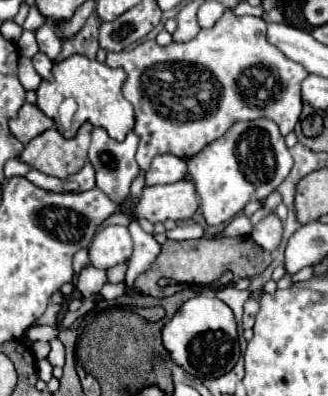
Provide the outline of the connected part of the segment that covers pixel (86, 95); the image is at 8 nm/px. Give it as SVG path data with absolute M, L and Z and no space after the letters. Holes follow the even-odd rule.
M73 55L61 63L55 63L53 77L49 81L41 81L41 85L37 89L37 107L57 123L59 133L67 139L75 137L77 129L85 121L89 121L95 127L103 127L111 135L111 139L123 141L125 135L129 131L133 131L133 105L121 93L125 79L127 79L127 75L123 69L111 69L105 63L99 63L95 59L87 59L83 55ZM67 97L75 99L79 105L79 109L73 117L71 129L63 129L59 123L59 117L57 117L57 109L63 103L63 99L67 99Z

